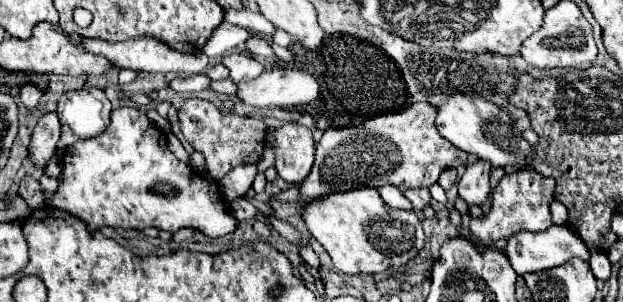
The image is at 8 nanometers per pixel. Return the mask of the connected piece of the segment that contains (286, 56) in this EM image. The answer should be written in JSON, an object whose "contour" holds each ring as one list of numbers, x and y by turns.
{"contour":[[247,29,249,33,252,33,253,35,258,35,265,40,268,41,269,45,271,45,274,53,277,55,278,58,280,58,283,61,289,62,294,59,292,53,287,49,283,48,281,46,278,46,276,43,273,42,273,37,270,35,265,35,264,33,259,33,257,31,253,31,251,29]]}

